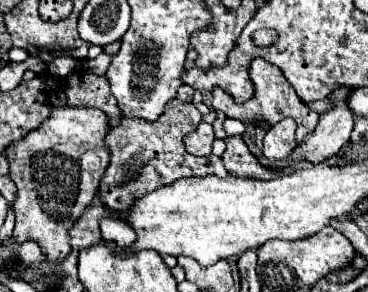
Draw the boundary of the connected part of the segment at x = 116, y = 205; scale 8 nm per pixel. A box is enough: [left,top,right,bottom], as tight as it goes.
[99,98,227,210]

